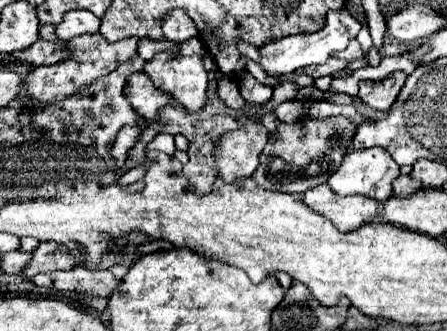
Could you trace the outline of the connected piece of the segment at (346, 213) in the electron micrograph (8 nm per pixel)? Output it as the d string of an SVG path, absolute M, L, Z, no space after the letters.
M329 184L307 190L301 200L317 214L329 218L337 230L351 232L361 224L371 222L379 214L379 202L365 196L339 196Z

